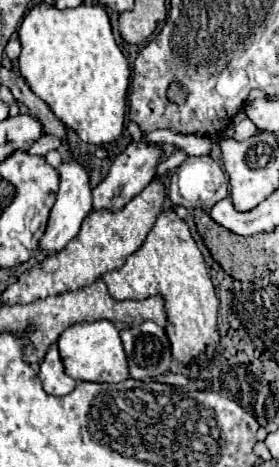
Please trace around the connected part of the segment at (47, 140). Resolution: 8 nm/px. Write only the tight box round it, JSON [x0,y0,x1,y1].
[28,135,62,155]

